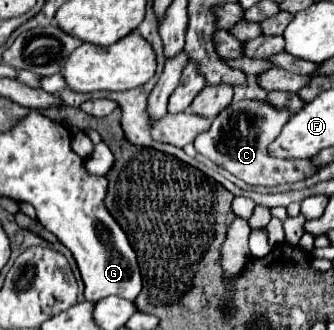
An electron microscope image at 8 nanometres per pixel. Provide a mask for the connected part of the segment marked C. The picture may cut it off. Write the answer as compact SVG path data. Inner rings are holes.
M245 99L245 101L233 103L227 109L223 109L217 115L217 119L213 121L213 125L205 133L201 133L193 141L193 145L195 145L197 153L201 153L203 157L207 157L209 161L223 167L225 171L233 173L235 177L239 177L241 181L245 181L249 185L275 187L281 183L301 181L301 179L307 179L317 173L317 169L311 167L309 159L303 159L303 161L275 159L275 157L269 157L269 153L267 153L267 145L271 143L271 139L275 139L279 135L279 131L283 129L283 125L287 123L289 117L291 117L291 113L287 109L277 111L265 101L259 103L259 101ZM241 117L251 117L251 119L247 119L247 129L243 129L243 135L241 135Z

